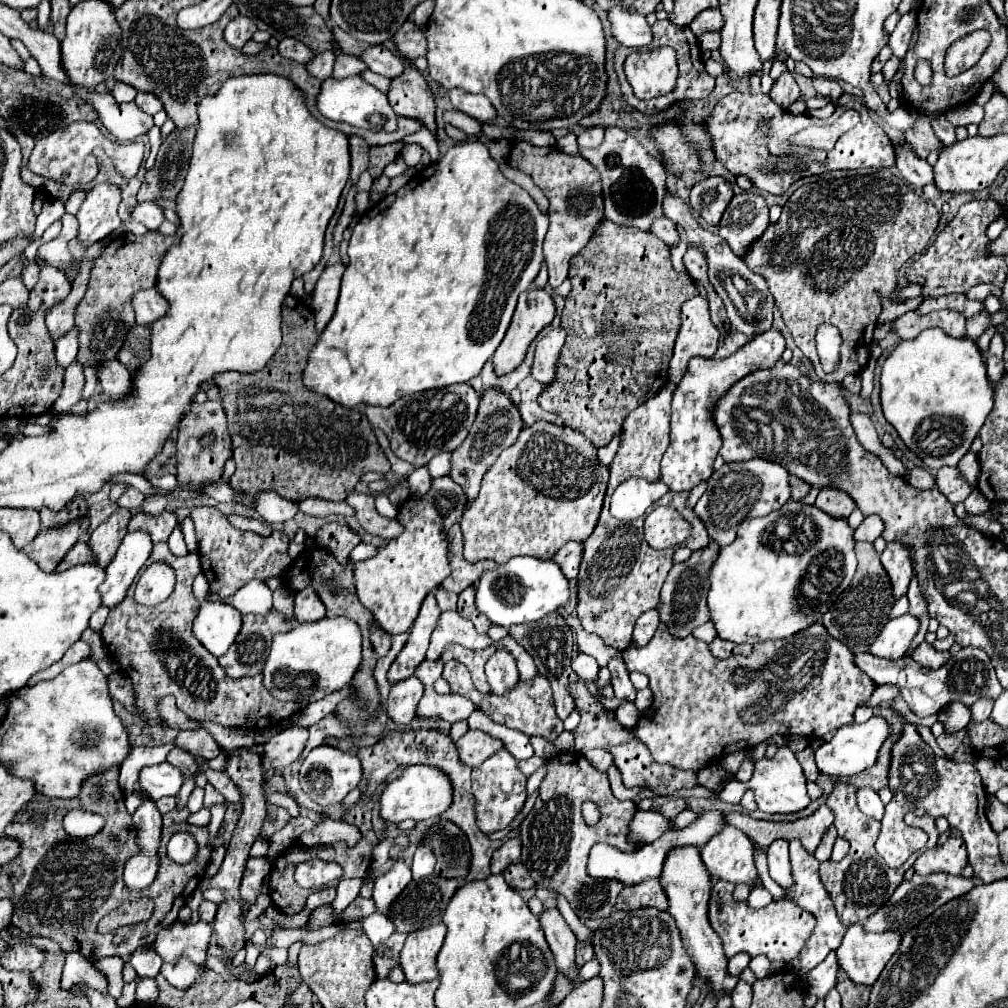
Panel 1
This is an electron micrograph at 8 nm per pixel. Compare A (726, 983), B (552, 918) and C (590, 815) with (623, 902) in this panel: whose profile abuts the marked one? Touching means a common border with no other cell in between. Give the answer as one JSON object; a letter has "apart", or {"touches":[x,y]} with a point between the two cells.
{"A":{"touches":[664,892]},"B":"apart","C":"apart"}

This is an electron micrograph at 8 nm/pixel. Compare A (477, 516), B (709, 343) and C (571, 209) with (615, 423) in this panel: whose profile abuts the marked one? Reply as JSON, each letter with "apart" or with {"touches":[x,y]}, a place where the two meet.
{"A":{"touches":[579,432]},"B":{"touches":[677,334]},"C":{"touches":[582,248]}}

